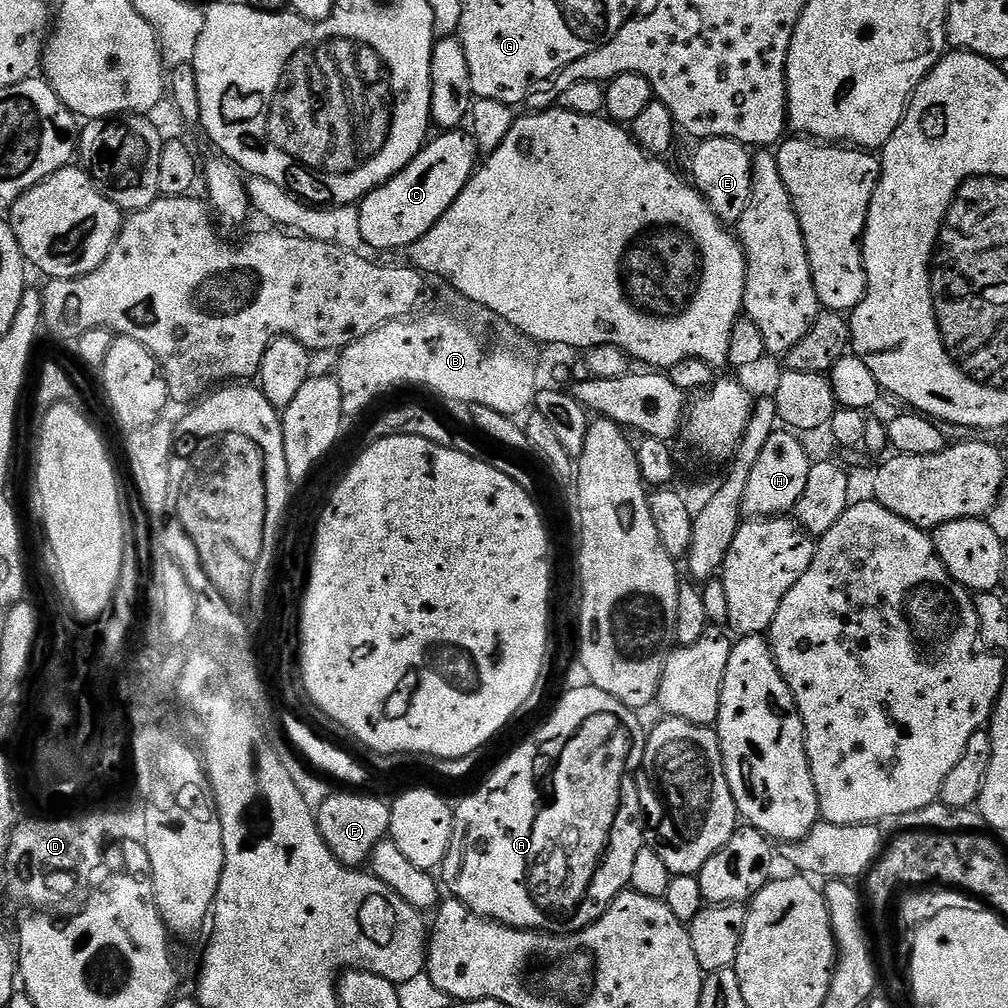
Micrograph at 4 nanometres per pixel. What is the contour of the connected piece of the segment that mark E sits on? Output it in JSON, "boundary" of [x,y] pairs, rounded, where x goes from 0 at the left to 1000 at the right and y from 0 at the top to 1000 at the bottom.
{"boundary":[[[704,137],[693,140],[689,145],[686,182],[719,224],[733,223],[736,212],[740,212],[740,204],[744,204],[747,152],[724,137]]]}

